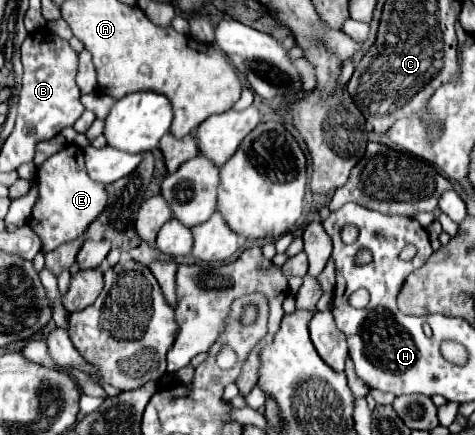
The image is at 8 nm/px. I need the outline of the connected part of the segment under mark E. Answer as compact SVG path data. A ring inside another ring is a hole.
M66 144L64 150L60 150L40 166L38 184L40 196L32 208L28 226L40 236L42 254L48 254L60 244L82 236L90 222L94 222L106 206L106 190L86 174L84 154L76 144Z

